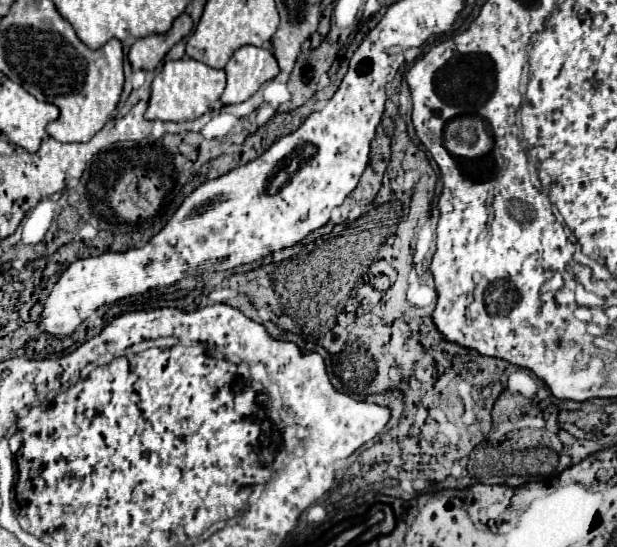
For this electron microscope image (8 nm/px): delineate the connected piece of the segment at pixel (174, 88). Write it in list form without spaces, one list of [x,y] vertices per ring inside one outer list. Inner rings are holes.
[[[182,57],[178,61],[166,61],[162,71],[152,81],[152,93],[150,93],[148,111],[144,117],[150,121],[156,121],[156,119],[158,121],[192,121],[192,119],[198,119],[210,111],[212,103],[216,103],[220,99],[224,87],[226,87],[226,73],[220,69],[212,69],[212,67],[208,67],[196,59],[190,59],[190,57]]]

